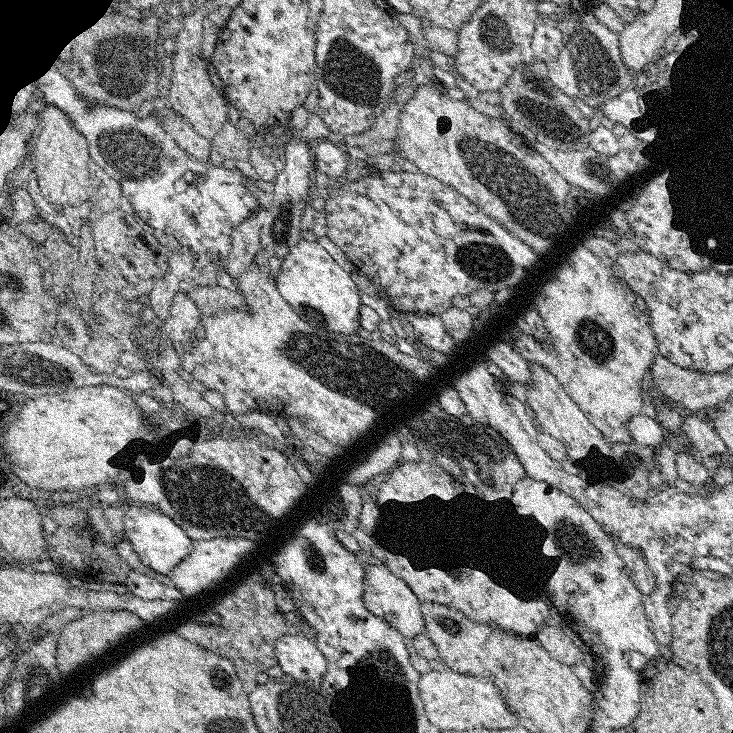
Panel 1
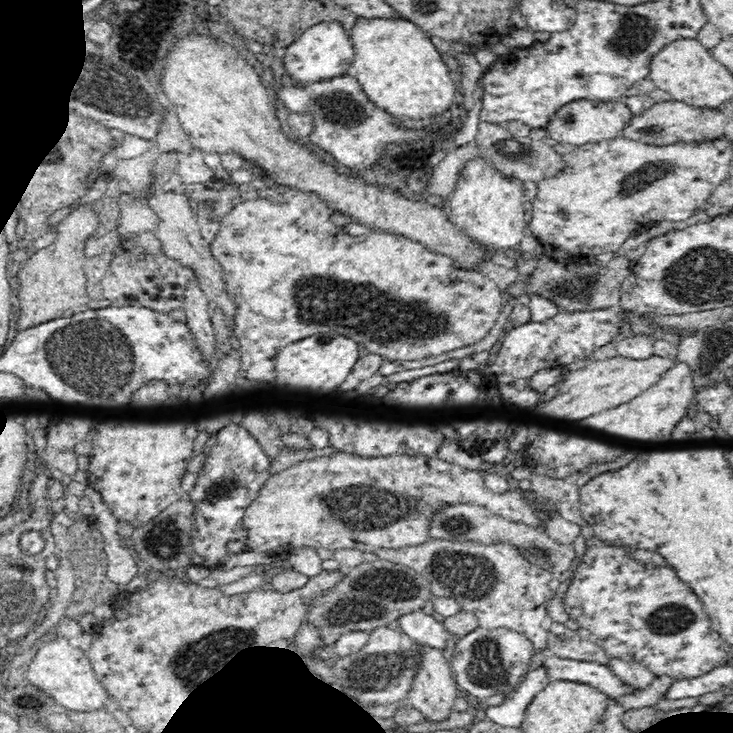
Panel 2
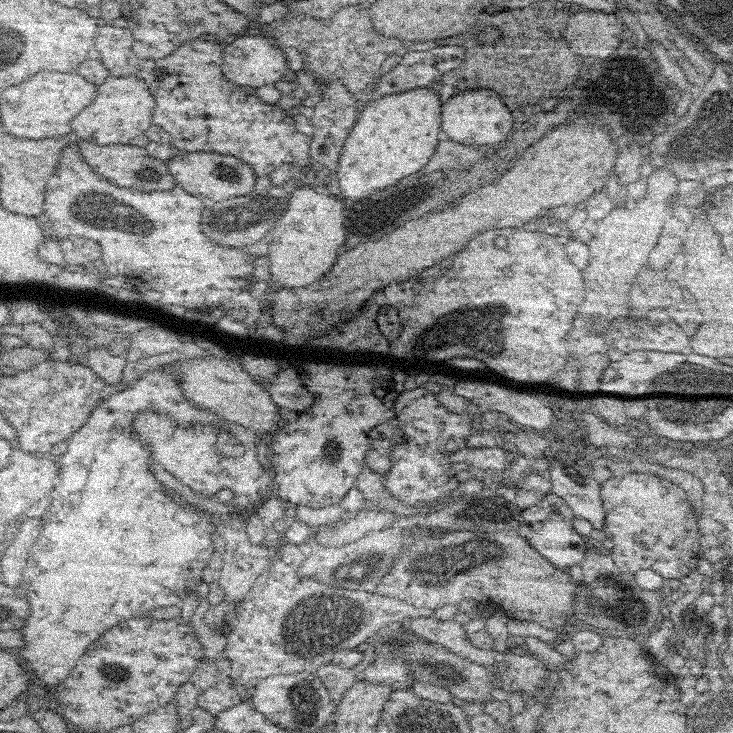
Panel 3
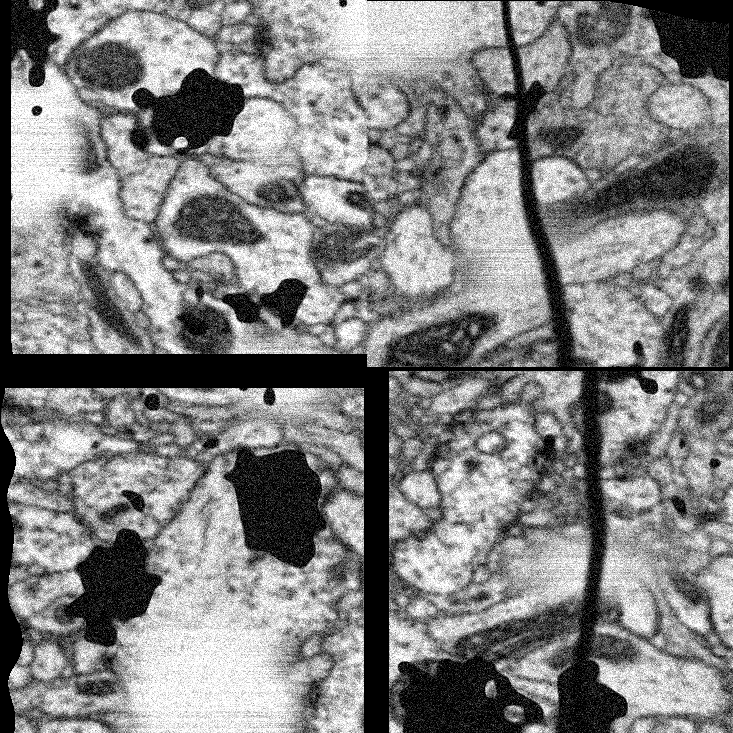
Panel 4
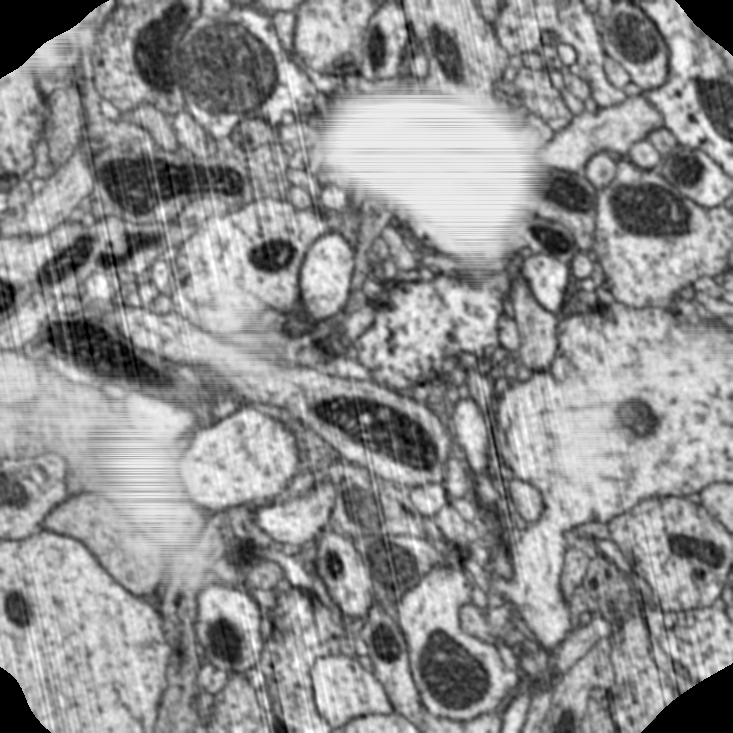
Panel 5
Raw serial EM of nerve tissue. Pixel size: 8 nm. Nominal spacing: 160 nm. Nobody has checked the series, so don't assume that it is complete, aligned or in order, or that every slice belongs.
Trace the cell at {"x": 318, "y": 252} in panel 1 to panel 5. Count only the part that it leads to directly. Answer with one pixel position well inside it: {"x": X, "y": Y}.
{"x": 327, "y": 272}

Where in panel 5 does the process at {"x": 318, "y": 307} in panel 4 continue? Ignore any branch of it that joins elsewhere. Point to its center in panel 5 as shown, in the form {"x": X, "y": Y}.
{"x": 457, "y": 677}

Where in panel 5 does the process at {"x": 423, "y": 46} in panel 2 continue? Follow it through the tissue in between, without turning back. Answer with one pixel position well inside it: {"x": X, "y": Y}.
{"x": 245, "y": 456}

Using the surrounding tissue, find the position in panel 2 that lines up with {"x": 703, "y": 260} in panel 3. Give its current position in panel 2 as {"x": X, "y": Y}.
{"x": 84, "y": 200}

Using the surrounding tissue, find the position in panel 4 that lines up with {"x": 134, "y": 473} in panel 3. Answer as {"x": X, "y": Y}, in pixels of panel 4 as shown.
{"x": 218, "y": 561}

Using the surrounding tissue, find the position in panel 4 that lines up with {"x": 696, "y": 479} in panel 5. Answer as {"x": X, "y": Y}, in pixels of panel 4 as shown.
{"x": 166, "y": 562}

